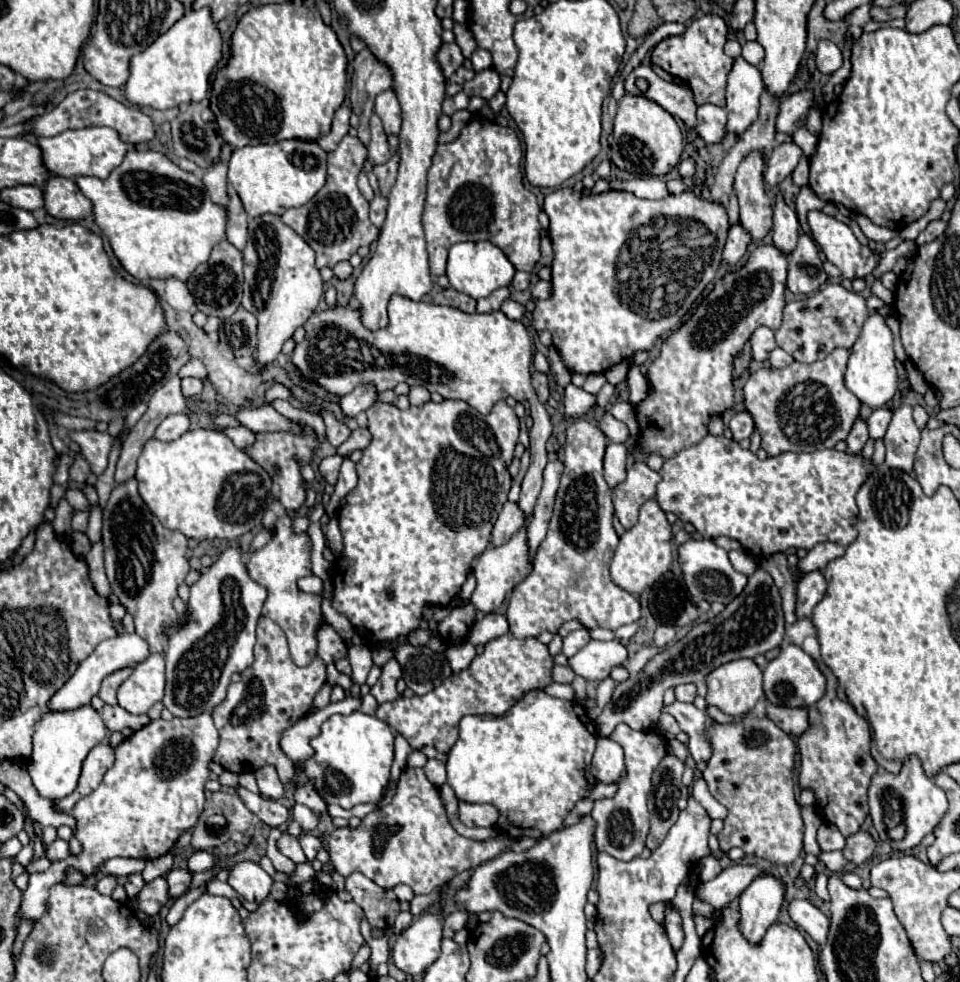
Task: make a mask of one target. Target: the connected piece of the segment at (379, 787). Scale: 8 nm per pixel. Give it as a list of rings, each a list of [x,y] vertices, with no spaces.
[[[352,712],[348,716],[334,714],[322,724],[322,734],[312,740],[312,748],[314,756],[306,762],[304,772],[314,780],[326,804],[352,808],[382,798],[394,762],[394,732],[386,722],[362,712]]]

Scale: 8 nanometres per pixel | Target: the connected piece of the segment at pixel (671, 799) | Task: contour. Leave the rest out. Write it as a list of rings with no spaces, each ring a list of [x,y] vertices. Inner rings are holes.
[[[666,756],[660,762],[660,768],[654,772],[652,790],[648,794],[648,812],[650,812],[650,832],[646,838],[646,846],[656,850],[672,824],[678,818],[676,800],[680,796],[682,782],[682,766],[684,762],[676,756]]]

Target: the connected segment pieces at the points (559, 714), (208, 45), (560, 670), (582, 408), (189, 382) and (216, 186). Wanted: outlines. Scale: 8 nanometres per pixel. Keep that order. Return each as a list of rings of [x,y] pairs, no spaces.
[[[532,690],[504,716],[464,716],[460,720],[458,742],[448,752],[448,784],[462,802],[492,804],[498,808],[498,824],[508,822],[512,828],[500,828],[506,836],[538,838],[564,826],[564,818],[570,814],[578,800],[590,796],[590,790],[598,784],[592,776],[590,760],[594,752],[596,734],[584,724],[582,714],[586,710],[576,702],[560,700],[544,690]]]
[[[210,8],[184,14],[166,34],[130,60],[130,78],[124,94],[130,102],[158,110],[174,108],[182,102],[200,102],[210,88],[210,74],[222,60],[222,34],[212,20]]]
[[[558,664],[554,666],[554,680],[556,682],[568,682],[570,684],[574,680],[574,676],[576,674],[574,674],[574,670],[570,666],[558,666]]]
[[[568,384],[564,390],[564,414],[568,420],[582,418],[590,408],[596,406],[596,396],[576,388],[574,384]]]
[[[182,378],[182,394],[186,398],[198,396],[202,392],[202,380],[200,378]]]
[[[218,162],[204,172],[204,186],[212,202],[226,206],[228,194],[226,194],[226,164],[224,162]]]

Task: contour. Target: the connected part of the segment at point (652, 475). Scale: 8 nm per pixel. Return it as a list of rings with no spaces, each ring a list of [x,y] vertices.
[[[634,462],[628,468],[626,480],[614,488],[612,500],[616,516],[626,530],[634,526],[634,522],[638,520],[638,508],[642,506],[642,502],[654,496],[656,484],[660,480],[660,474],[654,472],[646,462]]]

